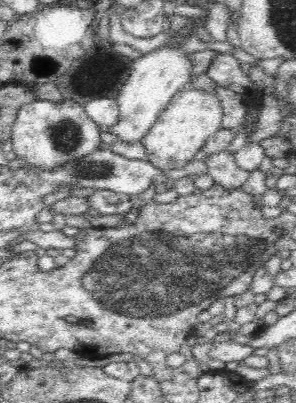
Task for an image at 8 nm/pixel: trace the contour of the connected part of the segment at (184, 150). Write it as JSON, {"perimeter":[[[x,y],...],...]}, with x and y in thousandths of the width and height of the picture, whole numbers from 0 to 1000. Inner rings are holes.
{"perimeter":[[[642,216],[608,226],[581,241],[557,275],[476,342],[473,352],[490,365],[483,395],[551,424],[628,414],[632,404],[662,395],[666,377],[693,352],[747,320],[750,280],[743,246],[726,233],[699,233]]]}

